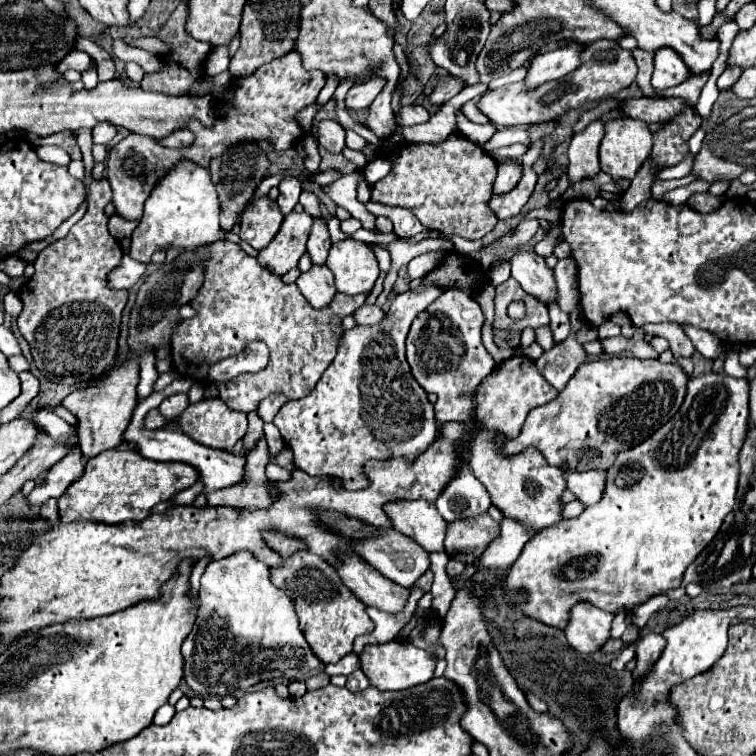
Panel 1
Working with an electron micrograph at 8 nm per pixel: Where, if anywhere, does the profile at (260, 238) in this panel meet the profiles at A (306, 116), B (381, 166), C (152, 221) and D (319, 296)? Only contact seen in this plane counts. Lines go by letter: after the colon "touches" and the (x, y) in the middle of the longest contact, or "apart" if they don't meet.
A: apart
B: apart
C: touches (238, 234)
D: apart

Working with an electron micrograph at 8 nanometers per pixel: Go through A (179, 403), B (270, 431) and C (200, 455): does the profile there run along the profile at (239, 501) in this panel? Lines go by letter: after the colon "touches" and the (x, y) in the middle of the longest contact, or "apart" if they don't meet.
A: apart
B: touches (267, 447)
C: touches (234, 485)

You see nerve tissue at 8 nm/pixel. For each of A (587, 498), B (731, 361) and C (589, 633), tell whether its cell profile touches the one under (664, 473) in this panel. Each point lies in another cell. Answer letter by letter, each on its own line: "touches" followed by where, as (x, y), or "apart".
A: touches (602, 492)
B: touches (734, 376)
C: touches (591, 604)

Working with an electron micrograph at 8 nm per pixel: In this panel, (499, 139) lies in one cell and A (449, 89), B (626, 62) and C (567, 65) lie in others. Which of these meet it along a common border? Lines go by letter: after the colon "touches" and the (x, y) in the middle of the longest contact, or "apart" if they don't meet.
A: apart
B: touches (512, 126)
C: apart

